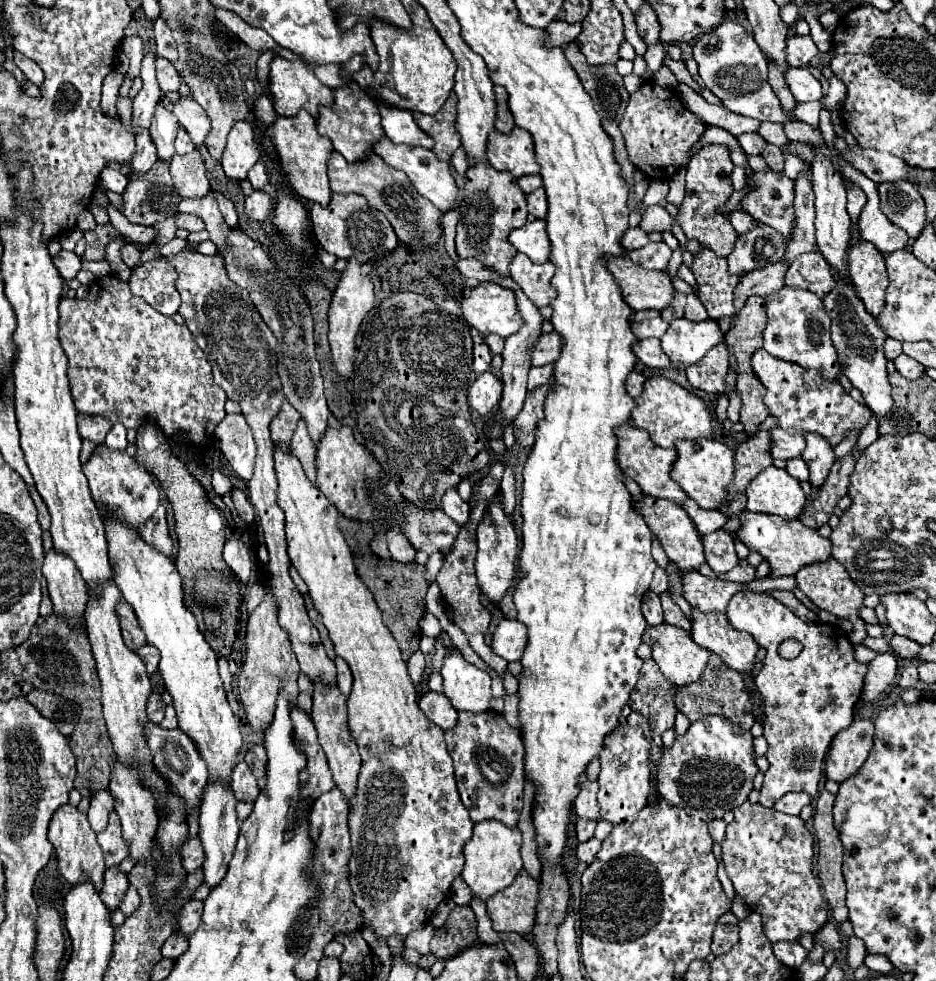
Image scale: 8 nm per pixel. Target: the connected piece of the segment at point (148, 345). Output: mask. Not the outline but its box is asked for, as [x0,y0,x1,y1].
[61,276,227,448]

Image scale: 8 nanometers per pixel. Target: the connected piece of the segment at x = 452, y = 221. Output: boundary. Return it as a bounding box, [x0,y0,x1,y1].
[442,210,460,262]

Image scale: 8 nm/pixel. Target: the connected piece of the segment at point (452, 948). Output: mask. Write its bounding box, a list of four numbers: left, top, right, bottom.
[431,906,477,958]

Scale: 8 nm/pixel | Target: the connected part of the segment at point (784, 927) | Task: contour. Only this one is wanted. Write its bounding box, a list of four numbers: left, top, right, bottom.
[723,802,831,942]

